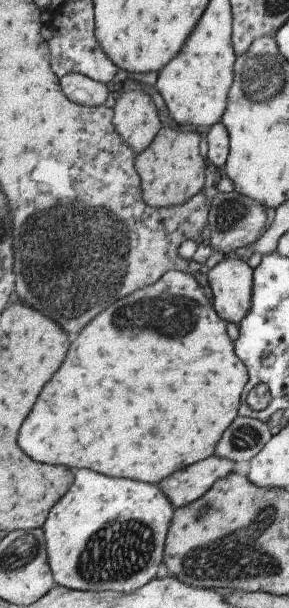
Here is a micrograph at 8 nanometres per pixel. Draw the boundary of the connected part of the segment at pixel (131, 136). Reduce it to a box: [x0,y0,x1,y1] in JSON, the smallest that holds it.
[112,90,161,152]

